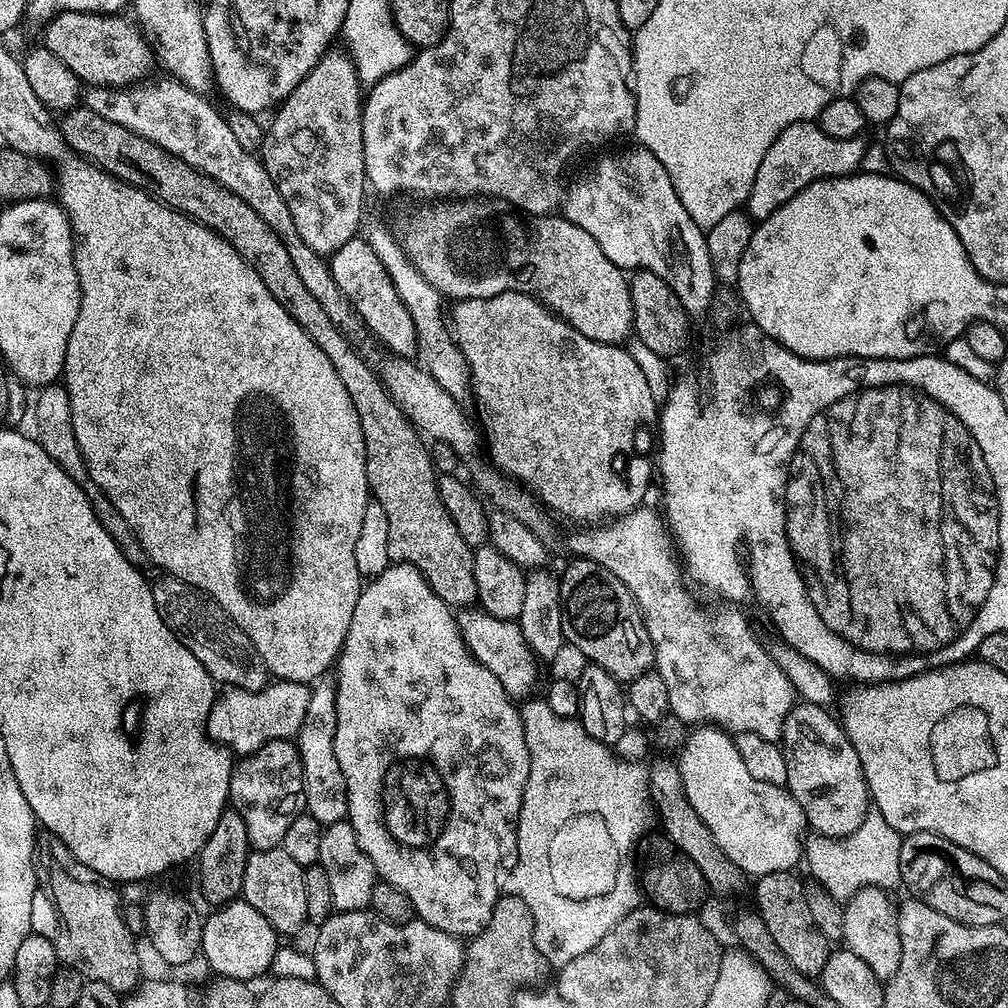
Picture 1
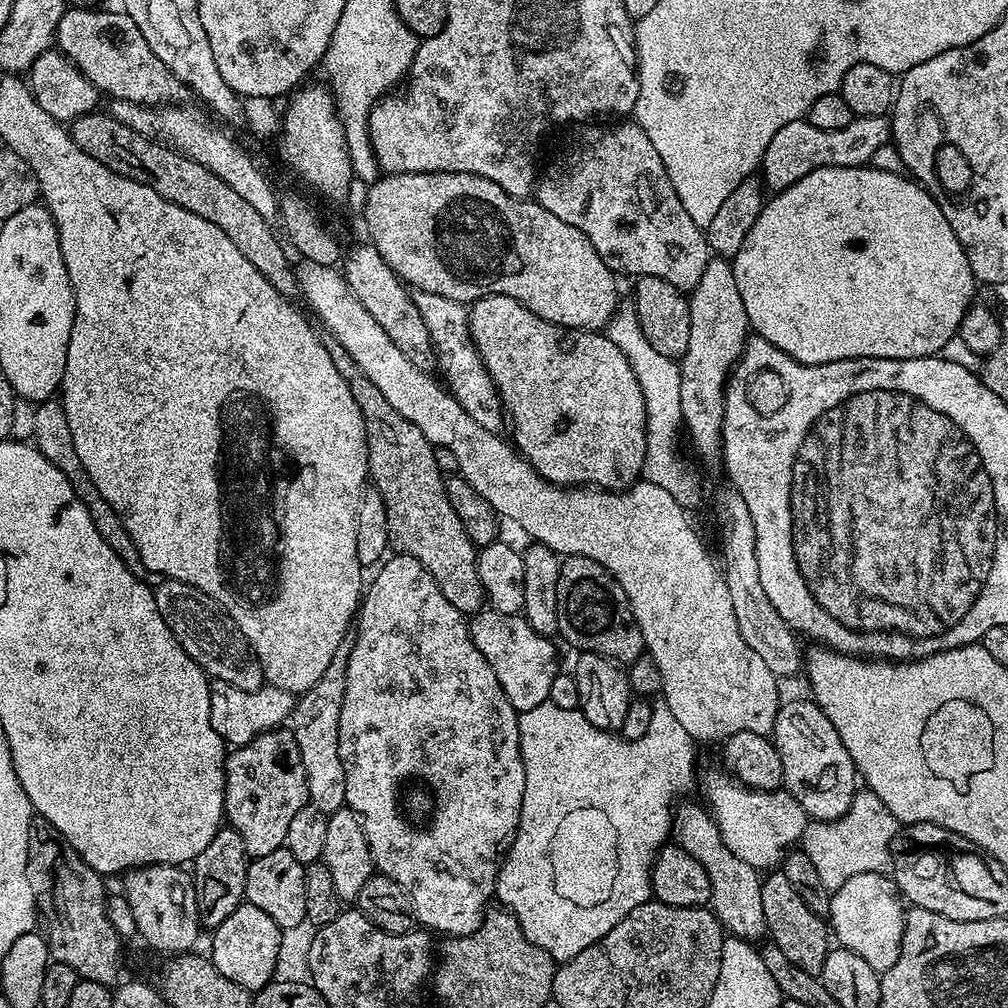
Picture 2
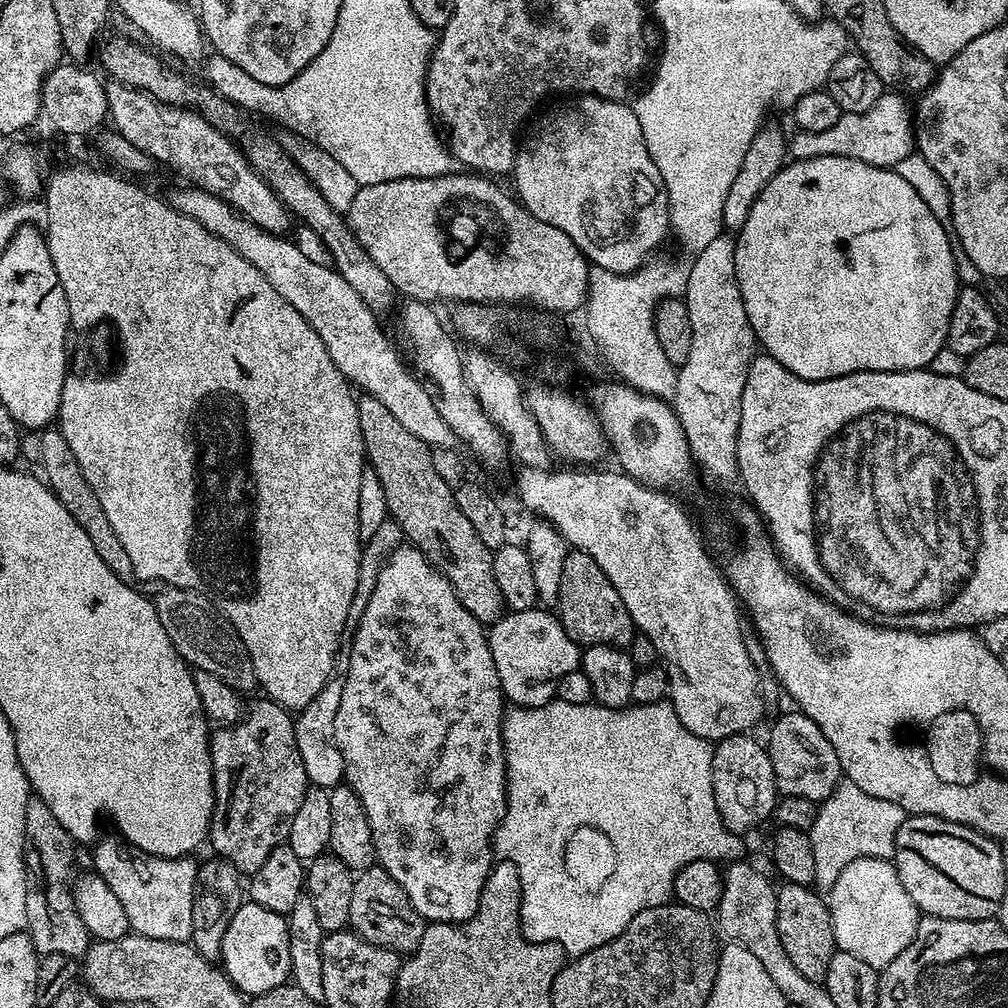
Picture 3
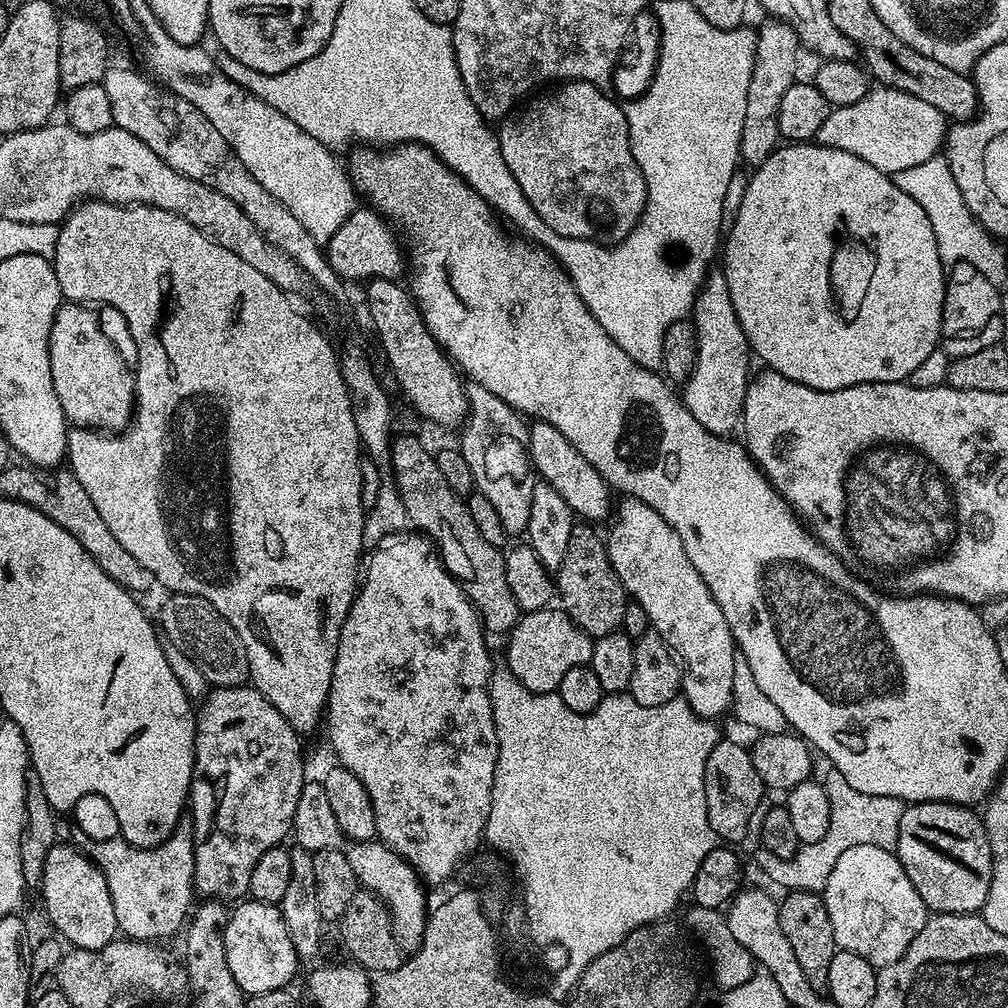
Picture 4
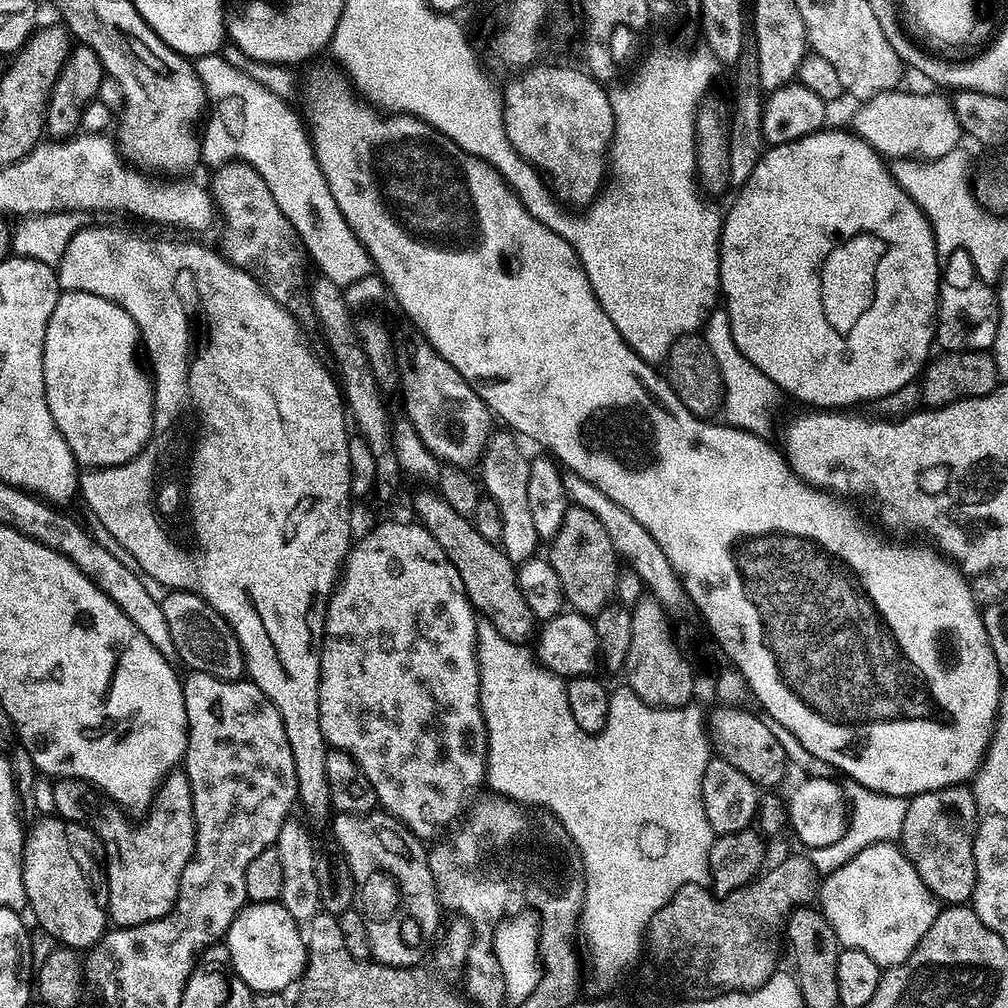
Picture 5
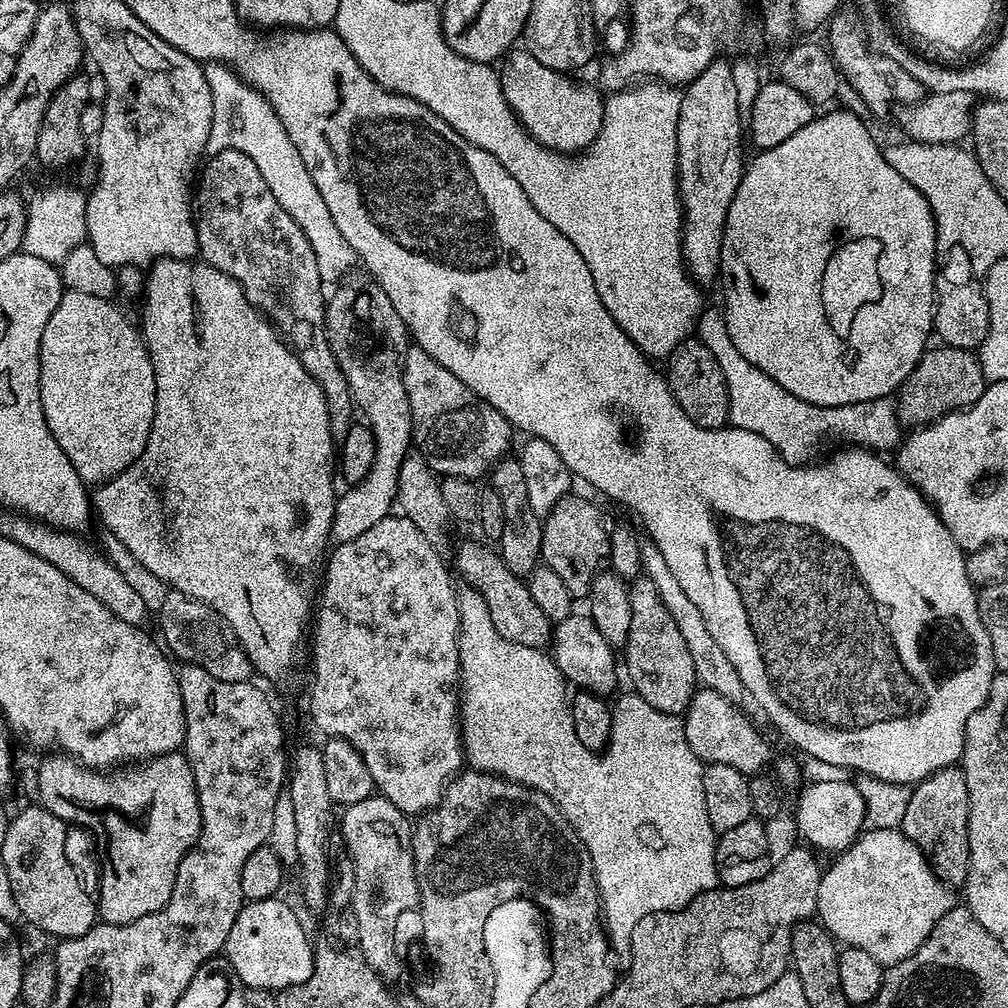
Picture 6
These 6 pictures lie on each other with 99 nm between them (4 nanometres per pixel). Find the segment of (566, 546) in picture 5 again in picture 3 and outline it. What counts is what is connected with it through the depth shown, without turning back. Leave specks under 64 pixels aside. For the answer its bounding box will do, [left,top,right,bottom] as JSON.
[558,550,634,649]

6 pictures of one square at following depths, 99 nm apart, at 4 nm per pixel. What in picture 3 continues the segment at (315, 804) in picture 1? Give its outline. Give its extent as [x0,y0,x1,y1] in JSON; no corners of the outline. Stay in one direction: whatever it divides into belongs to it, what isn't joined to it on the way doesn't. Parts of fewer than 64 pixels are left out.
[295,518,406,789]

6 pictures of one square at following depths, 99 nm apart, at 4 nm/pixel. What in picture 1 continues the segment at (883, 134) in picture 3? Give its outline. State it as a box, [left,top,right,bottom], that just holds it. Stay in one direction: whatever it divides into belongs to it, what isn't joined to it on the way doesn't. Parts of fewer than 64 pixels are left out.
[746,120,866,222]

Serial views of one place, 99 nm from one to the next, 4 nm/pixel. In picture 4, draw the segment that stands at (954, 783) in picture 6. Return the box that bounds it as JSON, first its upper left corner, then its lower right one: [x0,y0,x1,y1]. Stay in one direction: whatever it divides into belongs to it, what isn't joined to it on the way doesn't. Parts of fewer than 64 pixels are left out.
[894,800,992,914]

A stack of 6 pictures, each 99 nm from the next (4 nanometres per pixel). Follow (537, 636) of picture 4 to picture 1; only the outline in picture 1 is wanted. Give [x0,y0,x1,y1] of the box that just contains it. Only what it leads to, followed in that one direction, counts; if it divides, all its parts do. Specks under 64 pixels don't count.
[455,606,538,697]

